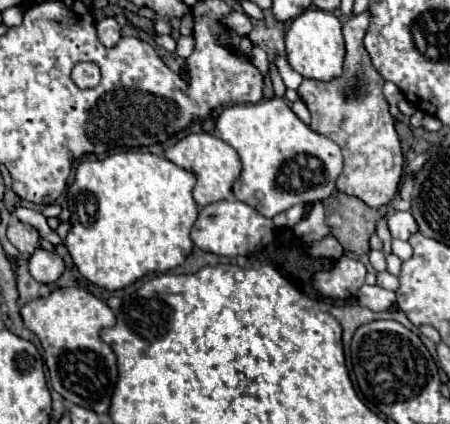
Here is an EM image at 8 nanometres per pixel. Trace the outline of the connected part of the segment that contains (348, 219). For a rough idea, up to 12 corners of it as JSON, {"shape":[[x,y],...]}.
{"shape":[[328,198],[332,236],[352,254],[370,252],[382,218],[360,198]]}

